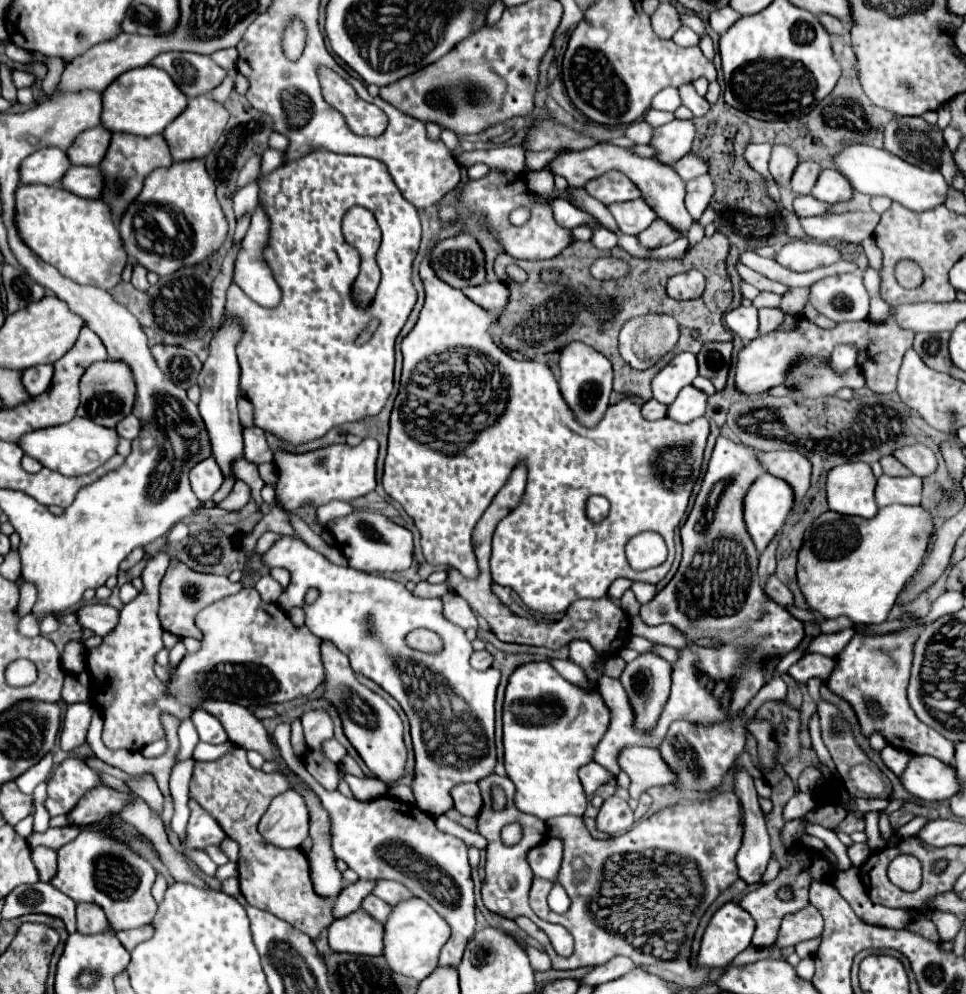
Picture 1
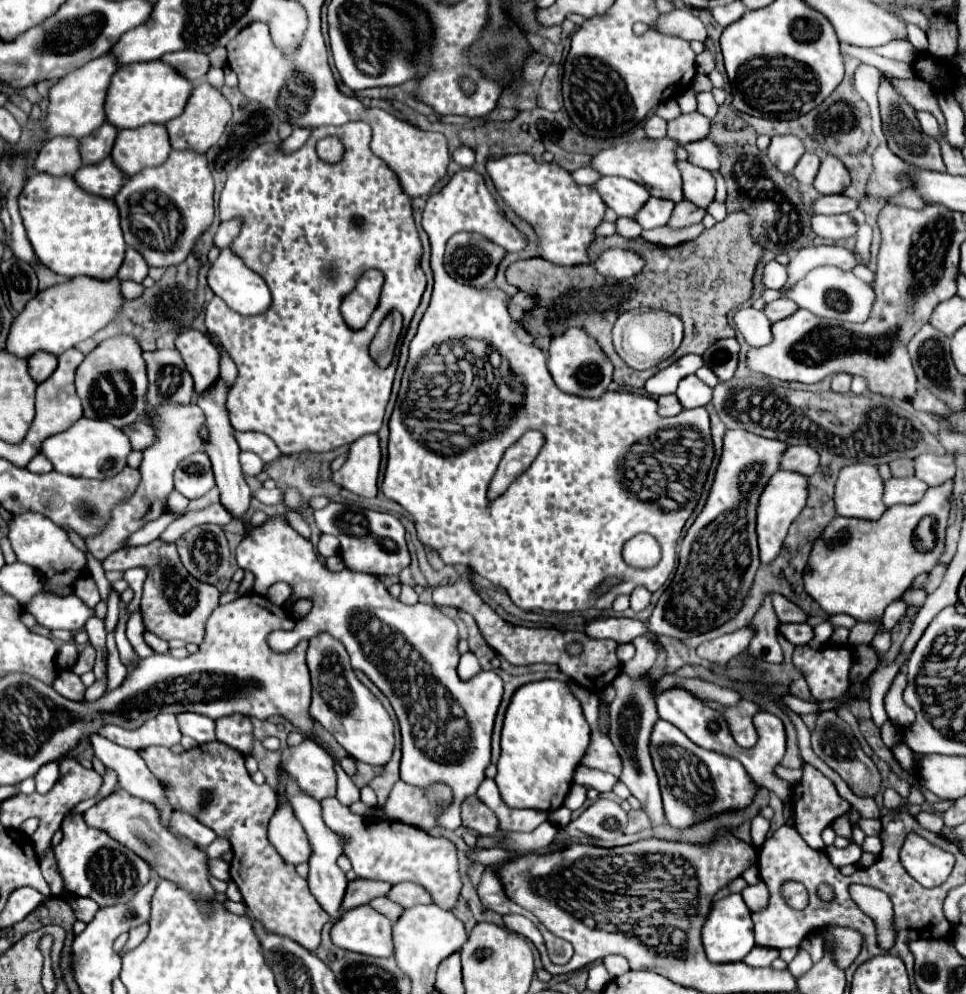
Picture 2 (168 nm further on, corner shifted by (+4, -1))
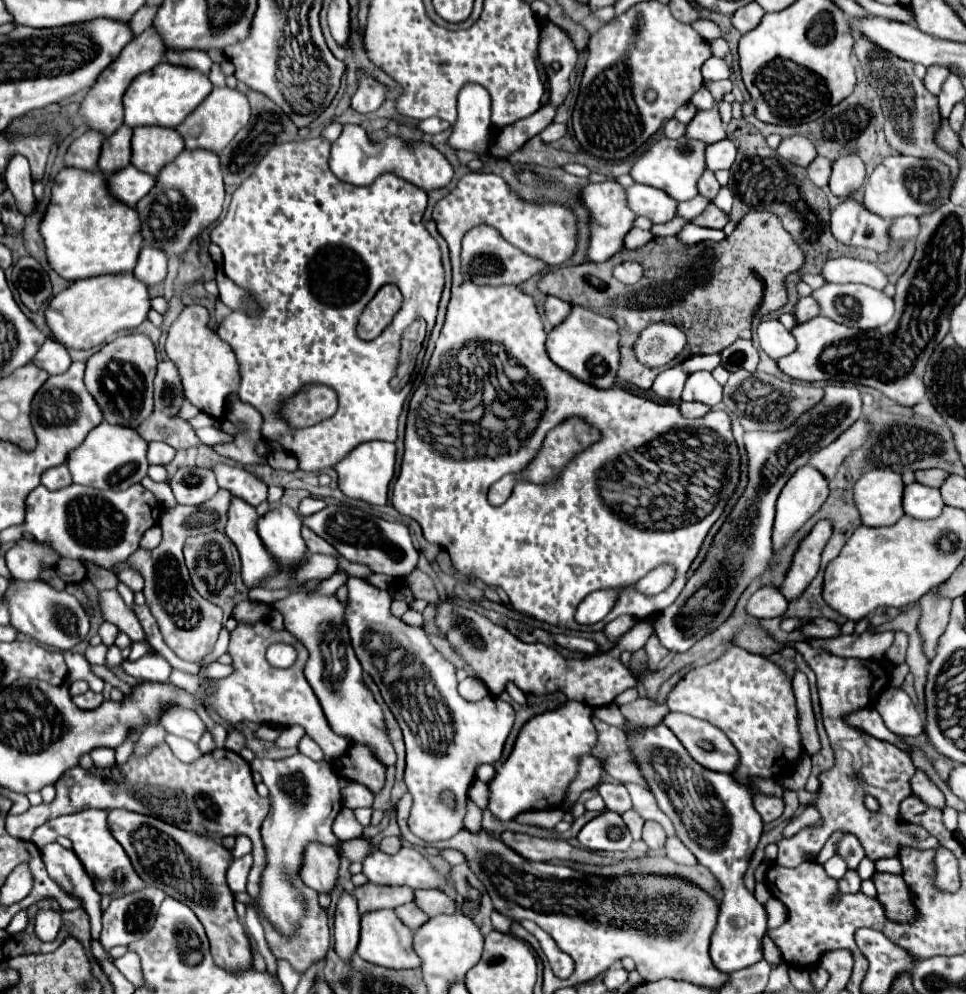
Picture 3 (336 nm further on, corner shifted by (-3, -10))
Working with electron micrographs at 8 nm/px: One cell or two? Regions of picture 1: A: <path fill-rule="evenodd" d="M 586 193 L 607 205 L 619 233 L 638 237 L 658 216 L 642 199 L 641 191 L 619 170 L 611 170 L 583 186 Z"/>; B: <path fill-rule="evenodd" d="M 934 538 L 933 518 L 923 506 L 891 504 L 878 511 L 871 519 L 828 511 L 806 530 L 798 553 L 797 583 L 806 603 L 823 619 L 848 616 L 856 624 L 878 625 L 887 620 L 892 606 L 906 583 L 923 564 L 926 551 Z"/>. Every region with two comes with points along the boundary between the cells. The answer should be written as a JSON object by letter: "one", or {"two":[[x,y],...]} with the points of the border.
{"A":{"two":[[640,197],[623,201],[607,205]]},"B":"one"}

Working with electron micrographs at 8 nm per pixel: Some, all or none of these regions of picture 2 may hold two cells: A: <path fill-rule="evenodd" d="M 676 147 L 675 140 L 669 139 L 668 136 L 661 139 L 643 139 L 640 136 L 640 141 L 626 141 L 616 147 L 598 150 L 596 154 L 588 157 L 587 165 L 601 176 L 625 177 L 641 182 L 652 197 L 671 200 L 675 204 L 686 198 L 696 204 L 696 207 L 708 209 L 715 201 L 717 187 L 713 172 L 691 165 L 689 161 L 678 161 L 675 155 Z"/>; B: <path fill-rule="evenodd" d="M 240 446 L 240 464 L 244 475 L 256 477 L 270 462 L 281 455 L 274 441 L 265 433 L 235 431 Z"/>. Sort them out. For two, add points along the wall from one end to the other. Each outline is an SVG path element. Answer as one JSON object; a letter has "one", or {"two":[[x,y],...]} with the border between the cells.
{"A":{"two":[[677,160],[676,166],[680,174],[682,193],[685,197]]},"B":{"two":[[241,451],[250,450],[265,465]]}}

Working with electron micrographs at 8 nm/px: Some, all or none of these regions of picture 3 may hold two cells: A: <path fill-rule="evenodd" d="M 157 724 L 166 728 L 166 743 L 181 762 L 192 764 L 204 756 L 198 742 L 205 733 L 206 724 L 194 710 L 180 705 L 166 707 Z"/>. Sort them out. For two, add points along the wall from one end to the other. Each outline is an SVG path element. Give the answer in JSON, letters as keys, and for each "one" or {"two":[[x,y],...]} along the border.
{"A":{"two":[[167,733],[179,735],[197,743]]}}

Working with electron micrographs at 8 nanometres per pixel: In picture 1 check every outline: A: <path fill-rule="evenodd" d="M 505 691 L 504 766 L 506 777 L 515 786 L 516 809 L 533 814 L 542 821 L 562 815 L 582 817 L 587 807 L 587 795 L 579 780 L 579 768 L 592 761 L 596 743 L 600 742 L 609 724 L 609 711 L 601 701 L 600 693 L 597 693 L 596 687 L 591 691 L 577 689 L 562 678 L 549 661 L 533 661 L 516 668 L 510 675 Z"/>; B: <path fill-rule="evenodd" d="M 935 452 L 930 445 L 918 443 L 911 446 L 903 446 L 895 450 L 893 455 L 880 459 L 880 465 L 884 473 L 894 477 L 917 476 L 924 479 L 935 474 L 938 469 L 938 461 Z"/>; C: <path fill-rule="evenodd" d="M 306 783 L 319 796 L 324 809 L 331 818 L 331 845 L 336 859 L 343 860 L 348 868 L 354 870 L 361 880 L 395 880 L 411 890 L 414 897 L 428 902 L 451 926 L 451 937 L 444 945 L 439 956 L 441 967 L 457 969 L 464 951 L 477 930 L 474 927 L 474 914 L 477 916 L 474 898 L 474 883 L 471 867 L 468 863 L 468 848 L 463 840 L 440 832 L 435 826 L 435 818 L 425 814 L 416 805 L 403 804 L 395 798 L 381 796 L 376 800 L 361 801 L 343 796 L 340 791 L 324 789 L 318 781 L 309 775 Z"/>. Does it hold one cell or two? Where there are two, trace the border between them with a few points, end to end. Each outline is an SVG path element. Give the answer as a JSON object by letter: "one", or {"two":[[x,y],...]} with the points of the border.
{"A":"one","B":{"two":[[892,455],[903,464],[912,474]]},"C":"one"}

